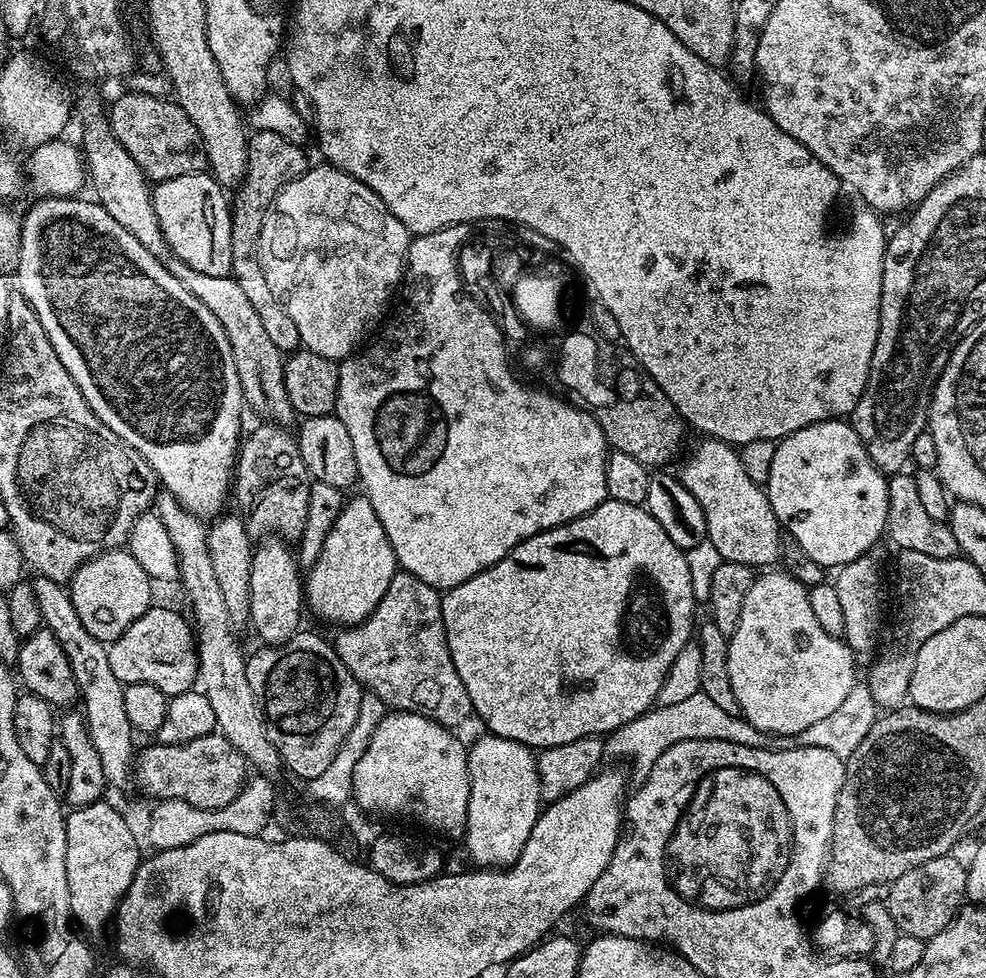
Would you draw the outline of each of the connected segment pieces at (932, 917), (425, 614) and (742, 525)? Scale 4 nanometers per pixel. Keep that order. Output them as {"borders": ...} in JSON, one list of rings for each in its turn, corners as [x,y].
{"borders":[[[[956,854],[930,858],[887,885],[887,910],[900,932],[927,942],[956,917],[968,895],[968,870]]],[[[385,598],[382,602],[378,602],[378,606],[372,613],[367,616],[360,624],[344,626],[339,629],[340,632],[334,639],[334,647],[338,658],[346,666],[346,670],[350,670],[350,674],[360,684],[361,689],[373,692],[376,697],[382,701],[389,709],[397,712],[417,712],[426,718],[430,718],[434,722],[438,722],[443,728],[459,729],[459,724],[463,722],[467,716],[473,715],[472,703],[470,702],[470,694],[466,694],[466,686],[462,686],[462,678],[458,678],[458,670],[454,670],[454,658],[450,658],[450,650],[446,642],[446,634],[444,633],[444,623],[442,622],[442,610],[440,609],[440,600],[392,600],[393,598]]],[[[701,439],[701,444],[687,453],[688,461],[678,469],[682,486],[694,494],[706,516],[708,538],[723,561],[745,564],[764,570],[780,559],[782,529],[768,501],[767,491],[746,474],[739,451],[724,440]]]]}

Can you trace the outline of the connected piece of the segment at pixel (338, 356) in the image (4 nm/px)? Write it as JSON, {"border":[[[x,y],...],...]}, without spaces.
{"border":[[[320,162],[317,168],[316,165],[310,166],[301,176],[289,182],[269,204],[268,212],[262,222],[262,234],[260,235],[262,274],[266,274],[266,282],[270,282],[270,290],[274,290],[276,297],[284,303],[286,314],[290,314],[290,318],[294,321],[294,326],[298,326],[301,345],[307,351],[318,354],[322,358],[339,362],[348,359],[361,347],[362,341],[360,339],[372,327],[375,329],[381,323],[385,313],[389,311],[388,303],[391,300],[393,303],[394,293],[401,287],[404,279],[404,265],[408,258],[409,243],[410,233],[408,228],[402,226],[402,222],[398,222],[398,218],[394,218],[394,214],[390,214],[386,202],[382,202],[382,198],[378,198],[378,194],[374,194],[374,190],[370,190],[370,186],[358,182],[358,178],[338,170],[333,164]]]}

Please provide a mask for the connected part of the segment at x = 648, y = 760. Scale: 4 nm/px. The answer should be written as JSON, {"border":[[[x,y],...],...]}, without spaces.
{"border":[[[698,691],[690,698],[674,705],[659,705],[634,718],[617,732],[611,733],[606,740],[606,752],[611,756],[629,756],[636,763],[640,774],[647,774],[652,769],[652,763],[666,751],[671,744],[683,740],[721,740],[734,742],[751,748],[763,748],[769,743],[767,732],[759,732],[743,716],[726,714],[711,698],[706,698],[704,692]]]}

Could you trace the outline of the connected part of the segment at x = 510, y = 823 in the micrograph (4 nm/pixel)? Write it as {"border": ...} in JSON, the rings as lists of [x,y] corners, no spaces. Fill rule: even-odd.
{"border":[[[484,734],[468,748],[468,777],[470,802],[462,844],[468,847],[469,858],[480,868],[515,864],[542,811],[540,775],[533,749],[510,738]]]}

